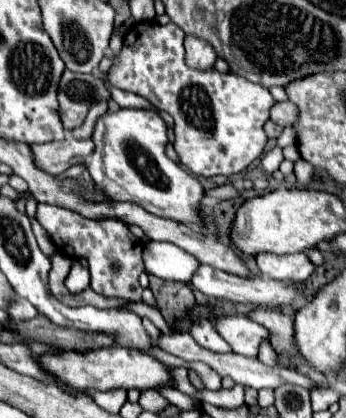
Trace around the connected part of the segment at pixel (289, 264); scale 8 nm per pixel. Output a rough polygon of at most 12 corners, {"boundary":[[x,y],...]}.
{"boundary":[[261,252],[261,274],[273,280],[307,280],[315,270],[305,252]]}

